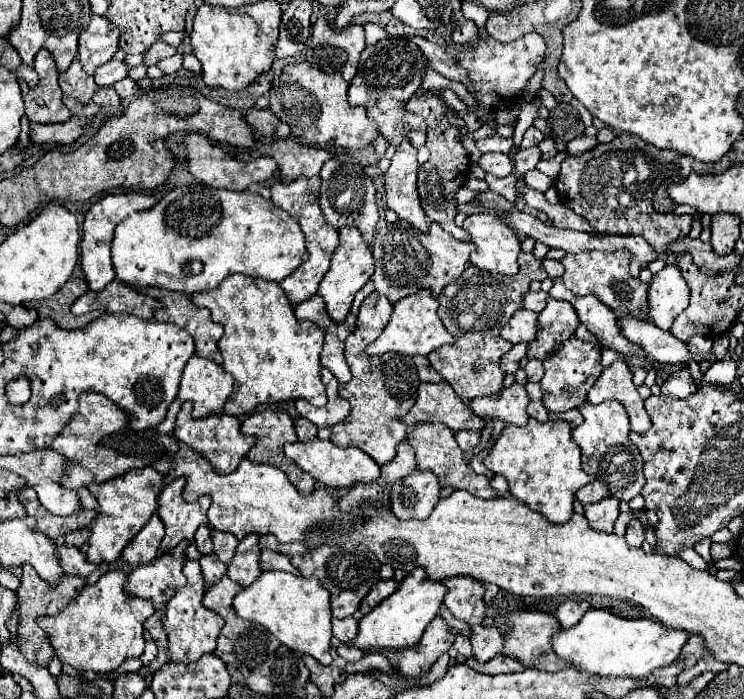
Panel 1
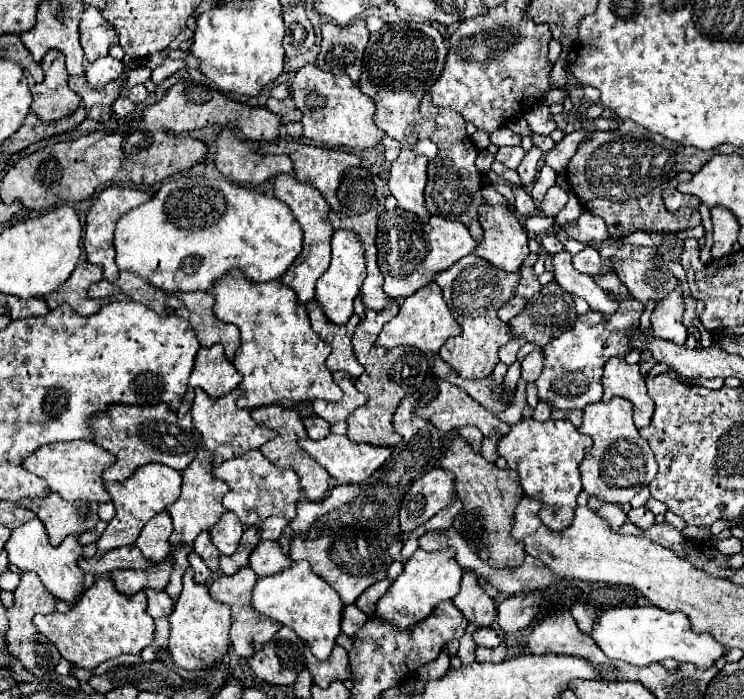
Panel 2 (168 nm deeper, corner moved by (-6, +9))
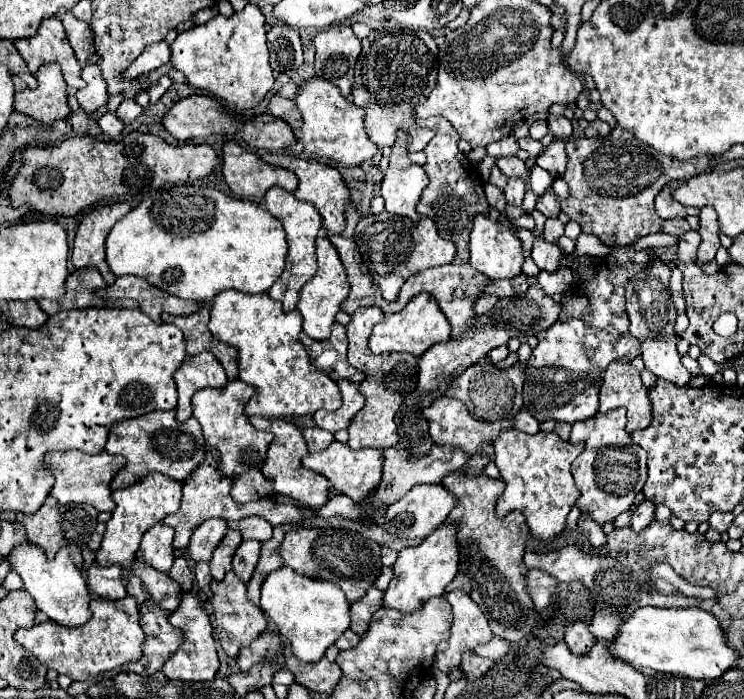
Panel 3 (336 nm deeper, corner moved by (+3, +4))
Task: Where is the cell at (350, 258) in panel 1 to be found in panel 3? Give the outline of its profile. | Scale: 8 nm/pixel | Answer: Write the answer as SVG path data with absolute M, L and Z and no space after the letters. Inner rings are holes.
M317 237L317 263L319 269L315 277L301 289L301 299L297 309L303 315L303 331L313 339L327 339L331 335L331 327L335 323L335 315L341 309L341 303L347 299L351 285L347 281L347 273L339 259L339 253L333 249L333 243L327 237Z

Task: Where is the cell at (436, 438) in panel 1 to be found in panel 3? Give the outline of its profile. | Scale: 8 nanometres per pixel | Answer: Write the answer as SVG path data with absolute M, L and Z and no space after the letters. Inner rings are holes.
M457 469L449 473L441 481L453 495L461 501L449 513L449 525L457 525L457 543L459 543L459 571L471 579L473 601L483 609L487 621L493 629L493 635L505 641L521 641L537 623L537 611L533 609L533 601L525 589L527 567L523 561L525 539L529 535L529 527L525 525L525 517L519 511L511 511L505 517L497 517L495 503L505 489L505 483L499 479L491 479L487 475L471 475L467 469Z

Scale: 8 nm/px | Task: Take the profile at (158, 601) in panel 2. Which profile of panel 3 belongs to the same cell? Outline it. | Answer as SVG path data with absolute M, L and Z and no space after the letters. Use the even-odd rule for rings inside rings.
M147 473L137 483L129 485L125 489L113 491L113 501L115 501L115 509L111 513L111 519L107 521L107 529L105 529L101 547L95 555L95 563L101 567L103 565L121 565L125 587L129 591L129 595L133 595L139 601L137 605L143 605L149 599L149 593L147 593L147 589L143 589L142 581L133 573L133 559L139 549L141 535L147 529L151 529L151 525L155 525L157 521L163 521L169 513L175 513L179 509L181 483L177 483L175 479L169 479L163 473Z

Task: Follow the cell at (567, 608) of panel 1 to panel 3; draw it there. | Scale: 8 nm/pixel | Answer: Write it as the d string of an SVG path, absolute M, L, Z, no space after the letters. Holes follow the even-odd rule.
M575 621L565 629L565 641L567 641L567 647L579 655L589 653L589 649L595 645L595 639L591 637L591 631L589 631L589 623L583 623L583 621Z

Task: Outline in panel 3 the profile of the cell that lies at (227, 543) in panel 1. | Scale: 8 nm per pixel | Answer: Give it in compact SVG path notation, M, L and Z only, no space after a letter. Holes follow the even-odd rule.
M209 519L203 525L199 525L199 529L195 529L191 543L187 547L191 559L209 561L213 551L217 549L217 545L227 535L227 531L229 531L229 527L227 527L225 519Z

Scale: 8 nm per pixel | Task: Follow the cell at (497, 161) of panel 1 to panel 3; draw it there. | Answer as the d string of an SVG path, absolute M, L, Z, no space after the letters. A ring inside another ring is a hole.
M511 155L511 157L499 157L499 159L497 159L497 167L499 167L507 177L525 177L525 175L527 175L525 163L523 163L519 157L515 157L515 155Z

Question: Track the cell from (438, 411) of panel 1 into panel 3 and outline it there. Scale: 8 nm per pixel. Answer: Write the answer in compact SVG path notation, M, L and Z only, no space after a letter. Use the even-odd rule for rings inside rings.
M439 397L435 399L427 409L423 409L423 415L429 423L429 433L431 439L437 445L451 445L451 447L461 447L469 455L493 455L493 439L501 433L501 429L511 427L509 421L501 423L487 423L487 421L477 421L469 415L467 407L463 401L453 399L453 397Z

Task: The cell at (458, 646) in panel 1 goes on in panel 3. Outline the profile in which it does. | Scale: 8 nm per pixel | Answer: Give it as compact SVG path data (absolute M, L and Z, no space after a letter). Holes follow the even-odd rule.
M493 637L487 645L479 645L479 649L475 649L477 655L487 657L487 659L493 659L493 661L501 659L507 651L509 651L509 641L503 641L499 637Z

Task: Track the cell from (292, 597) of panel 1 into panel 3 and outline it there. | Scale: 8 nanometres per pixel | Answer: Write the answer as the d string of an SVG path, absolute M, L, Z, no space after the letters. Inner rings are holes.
M281 567L267 575L261 585L259 607L277 625L279 635L291 641L295 657L307 663L319 661L325 649L349 627L349 601L345 593L333 583L299 575L291 567Z

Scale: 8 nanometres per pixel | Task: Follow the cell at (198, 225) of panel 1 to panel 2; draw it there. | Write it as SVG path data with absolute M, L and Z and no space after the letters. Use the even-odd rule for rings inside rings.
M182 176L178 180L164 182L152 200L126 212L118 220L114 246L120 270L136 272L150 284L168 292L196 292L210 290L214 282L230 270L240 270L256 284L278 280L300 254L302 232L292 210L276 198L260 194L254 188L236 186L228 180Z

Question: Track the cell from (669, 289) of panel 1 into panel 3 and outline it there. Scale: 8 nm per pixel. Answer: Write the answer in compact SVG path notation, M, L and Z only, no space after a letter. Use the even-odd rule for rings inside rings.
M653 337L643 341L641 345L645 367L661 379L667 379L675 385L687 385L691 375L681 365L681 355L677 351L677 341L663 341L661 337Z

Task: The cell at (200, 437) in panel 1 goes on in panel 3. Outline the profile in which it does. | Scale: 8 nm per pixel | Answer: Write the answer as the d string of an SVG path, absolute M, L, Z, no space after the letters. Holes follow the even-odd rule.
M235 379L235 381L229 381L225 389L201 389L191 399L193 417L199 421L203 429L205 445L207 449L219 451L219 471L225 477L235 477L239 473L245 473L251 467L261 467L265 461L267 445L273 441L271 433L255 429L243 413L243 407L253 393L255 393L255 387Z

